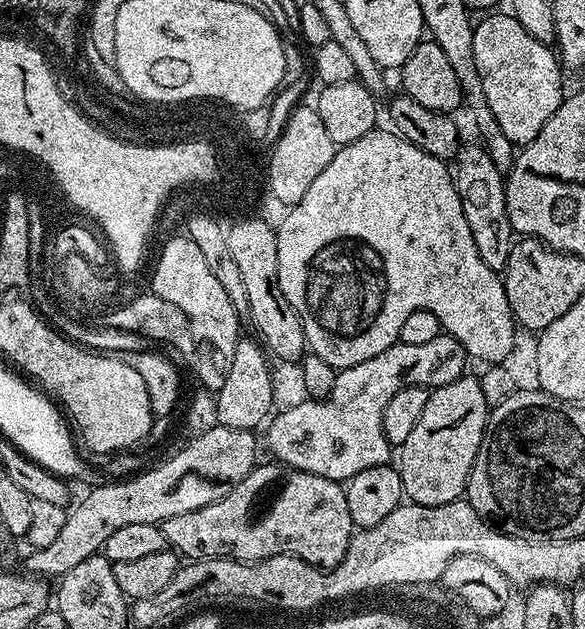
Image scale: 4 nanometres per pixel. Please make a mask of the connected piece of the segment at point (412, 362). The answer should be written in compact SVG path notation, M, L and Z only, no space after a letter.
M446 335L418 345L393 344L381 355L365 359L365 363L338 370L330 396L323 400L302 399L279 414L276 412L266 426L265 449L275 456L272 458L278 464L346 483L357 471L386 465L392 460L393 446L385 439L383 412L393 395L408 383L430 386L434 377L456 381L464 376L467 364L469 358L463 344Z

